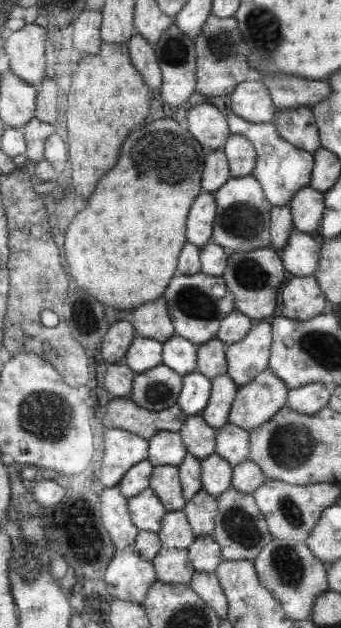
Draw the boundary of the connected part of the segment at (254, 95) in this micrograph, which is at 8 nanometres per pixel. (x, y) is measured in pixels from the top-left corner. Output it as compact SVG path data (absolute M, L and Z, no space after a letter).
M245 81L230 95L230 106L236 116L254 124L271 122L276 115L272 94L263 82Z

